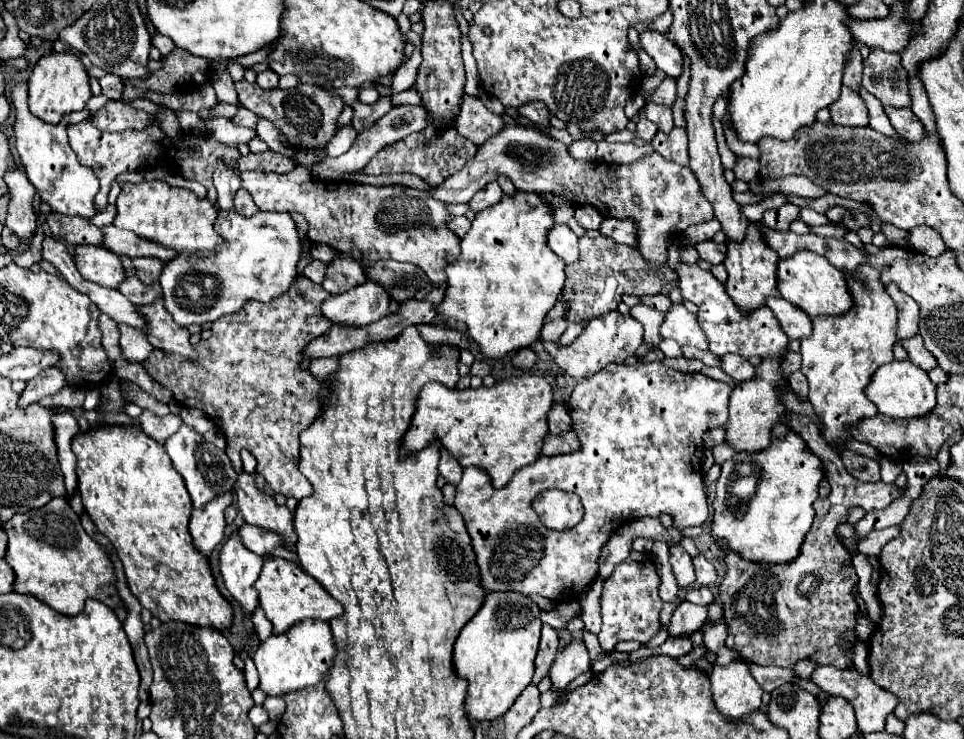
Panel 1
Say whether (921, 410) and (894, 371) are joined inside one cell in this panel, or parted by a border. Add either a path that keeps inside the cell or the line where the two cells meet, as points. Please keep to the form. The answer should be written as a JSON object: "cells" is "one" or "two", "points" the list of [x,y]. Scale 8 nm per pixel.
{"cells":"one","points":[[914,409]]}

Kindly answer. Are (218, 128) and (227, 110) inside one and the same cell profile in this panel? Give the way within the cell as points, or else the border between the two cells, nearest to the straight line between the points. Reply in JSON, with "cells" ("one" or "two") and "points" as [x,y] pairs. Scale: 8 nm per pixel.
{"cells":"two","points":[[206,123],[218,117],[220,119],[231,119]]}

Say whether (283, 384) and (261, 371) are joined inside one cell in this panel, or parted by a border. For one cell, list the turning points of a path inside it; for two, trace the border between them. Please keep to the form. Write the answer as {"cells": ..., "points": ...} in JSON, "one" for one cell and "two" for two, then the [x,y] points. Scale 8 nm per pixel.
{"cells":"one","points":[[265,375]]}

